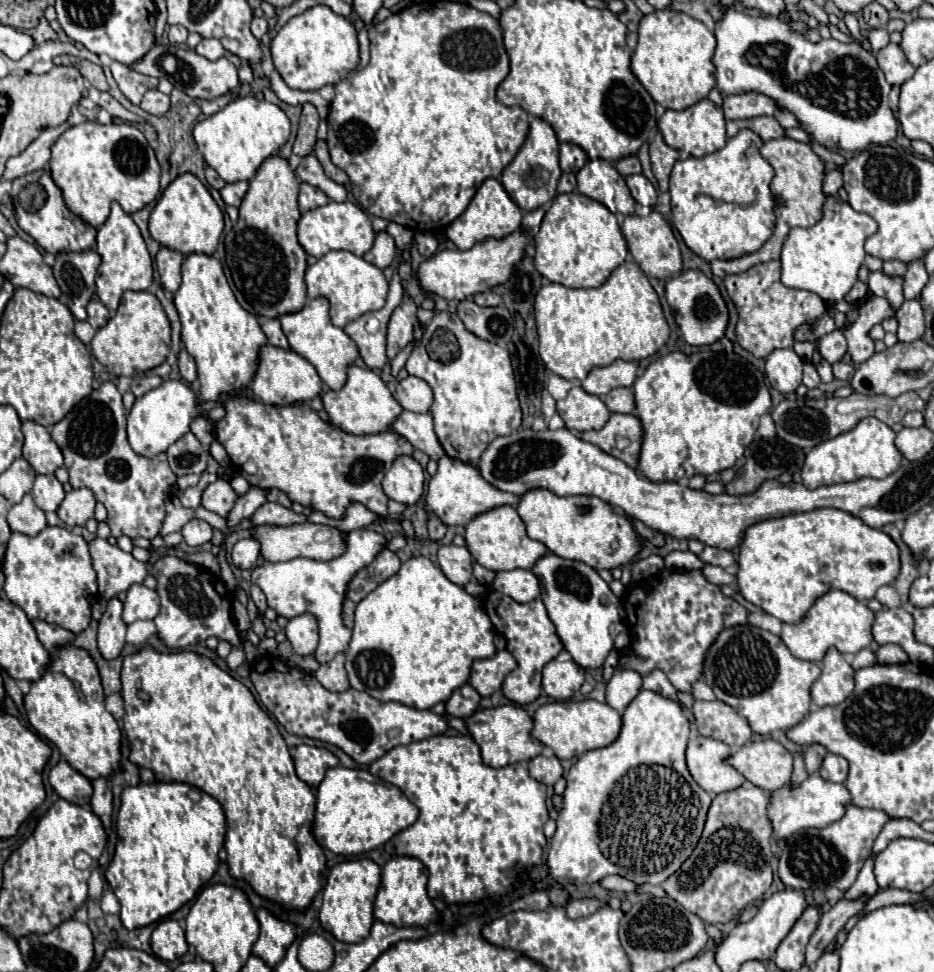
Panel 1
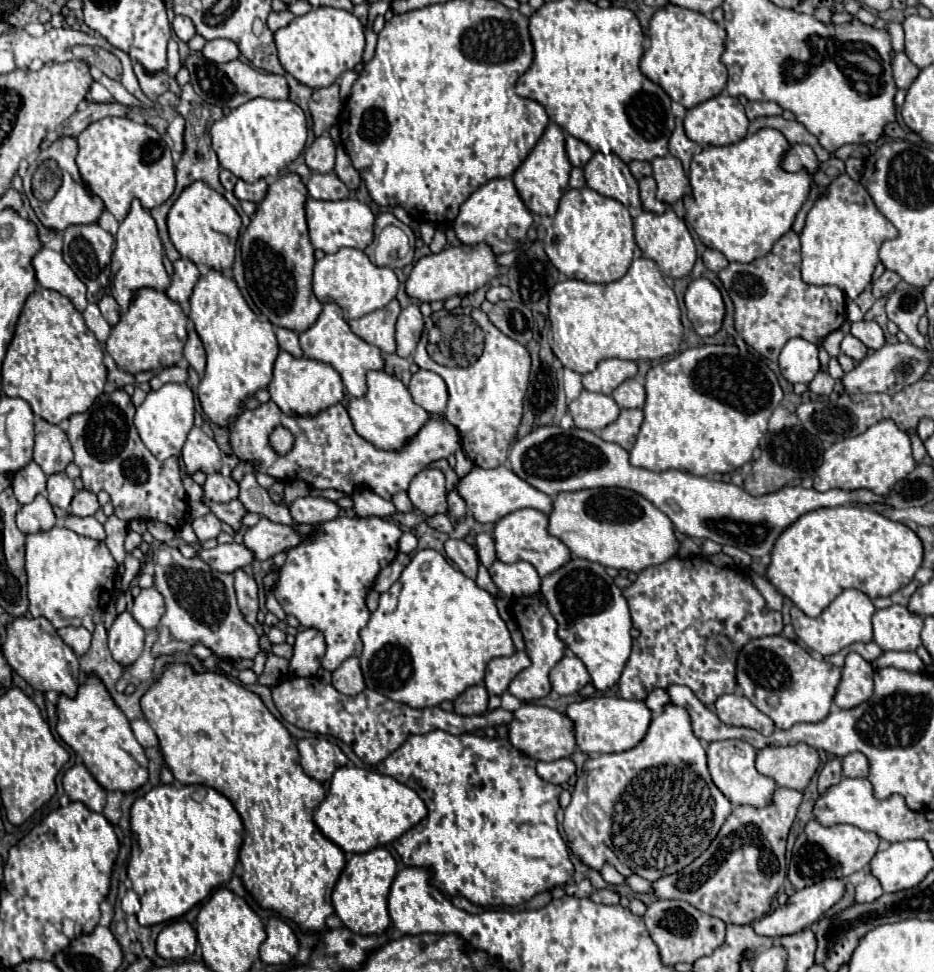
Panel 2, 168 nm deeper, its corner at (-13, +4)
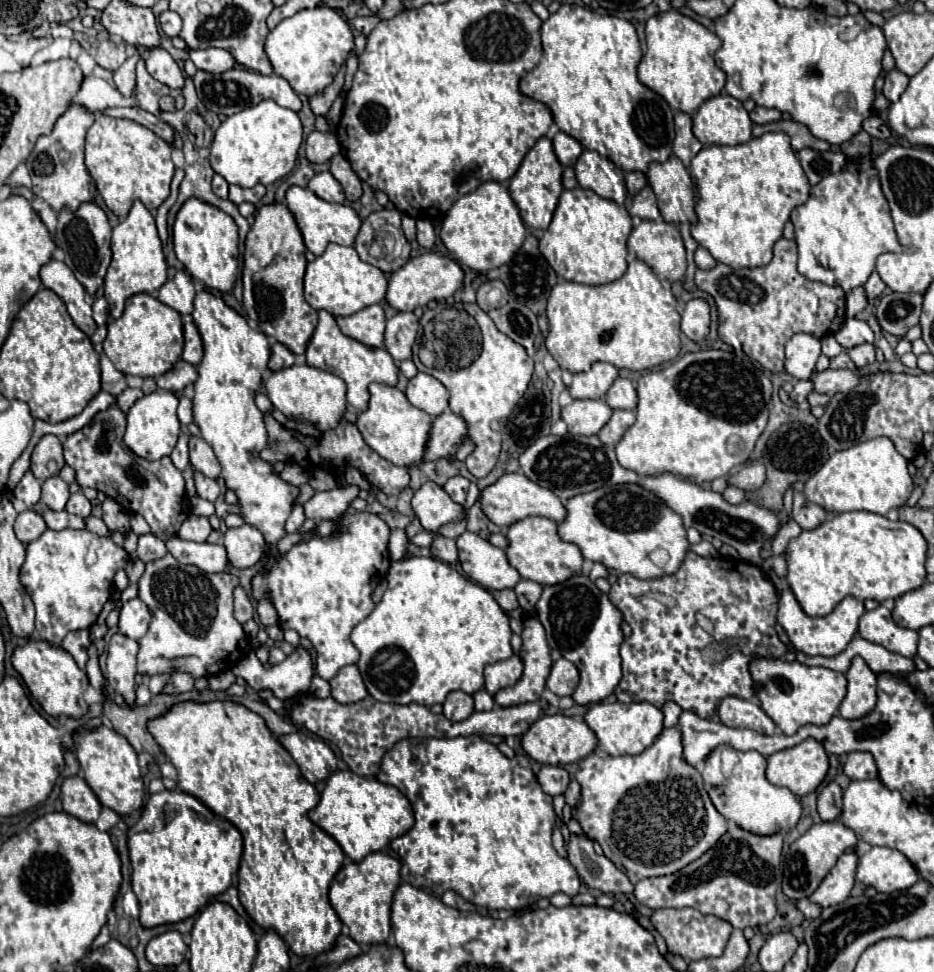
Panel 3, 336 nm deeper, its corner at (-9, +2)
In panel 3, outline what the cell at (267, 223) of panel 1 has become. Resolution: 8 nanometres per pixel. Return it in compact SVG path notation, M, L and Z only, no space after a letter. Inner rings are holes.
M285 203L259 207L245 239L243 305L247 317L255 321L267 337L281 341L293 353L305 353L317 325L317 311L303 297L303 277L307 267L305 251L301 231Z

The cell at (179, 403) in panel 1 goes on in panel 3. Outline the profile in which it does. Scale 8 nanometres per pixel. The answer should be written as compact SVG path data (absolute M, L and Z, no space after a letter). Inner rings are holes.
M157 389L149 395L143 395L127 413L127 431L125 431L125 445L139 457L155 461L161 457L171 455L179 433L181 433L181 423L177 419L177 405L179 399L173 391Z

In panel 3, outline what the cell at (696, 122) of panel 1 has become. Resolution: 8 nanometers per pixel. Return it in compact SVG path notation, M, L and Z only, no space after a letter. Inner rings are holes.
M719 93L697 109L691 131L703 145L741 145L751 139L751 127L741 101Z

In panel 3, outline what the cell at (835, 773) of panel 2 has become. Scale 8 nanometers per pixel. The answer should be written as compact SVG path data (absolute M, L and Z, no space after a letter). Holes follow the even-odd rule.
M831 781L817 795L817 811L823 821L833 821L841 813L841 787Z

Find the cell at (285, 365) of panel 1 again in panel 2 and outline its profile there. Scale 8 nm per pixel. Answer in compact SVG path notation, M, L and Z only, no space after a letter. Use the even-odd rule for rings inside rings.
M281 351L275 359L269 395L277 403L277 407L287 415L317 415L319 411L343 401L343 381L331 365L307 357L293 359L293 355Z

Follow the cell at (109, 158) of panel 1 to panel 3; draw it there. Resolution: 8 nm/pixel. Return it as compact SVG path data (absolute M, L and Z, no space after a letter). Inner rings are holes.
M97 115L85 137L85 165L93 177L105 205L117 215L127 217L131 203L139 199L153 215L169 197L169 183L173 179L171 147L147 127L129 121Z

